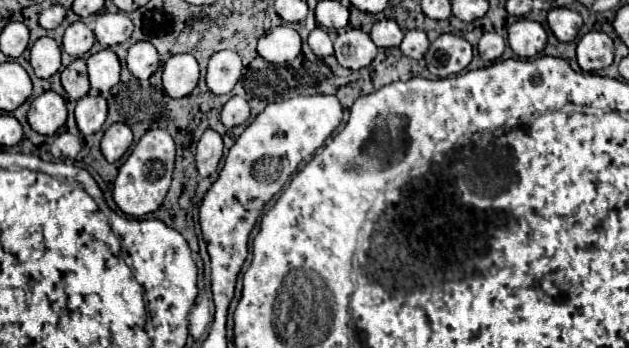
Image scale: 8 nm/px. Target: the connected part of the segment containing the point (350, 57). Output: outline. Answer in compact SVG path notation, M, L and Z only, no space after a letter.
M356 28L340 30L334 40L334 50L336 50L336 60L340 62L340 66L350 70L366 68L378 52L370 36Z

